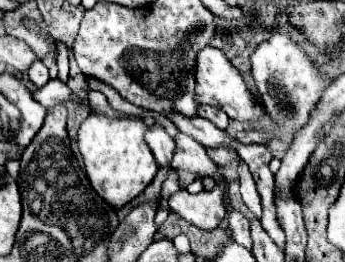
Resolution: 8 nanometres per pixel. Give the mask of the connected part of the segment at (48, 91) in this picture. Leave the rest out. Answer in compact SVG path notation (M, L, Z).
M50 80L46 86L42 86L40 90L34 92L34 98L36 98L42 106L46 106L46 108L52 108L52 106L56 106L56 104L60 104L60 102L68 102L68 100L80 102L78 96L76 96L66 84L62 84L60 80Z

